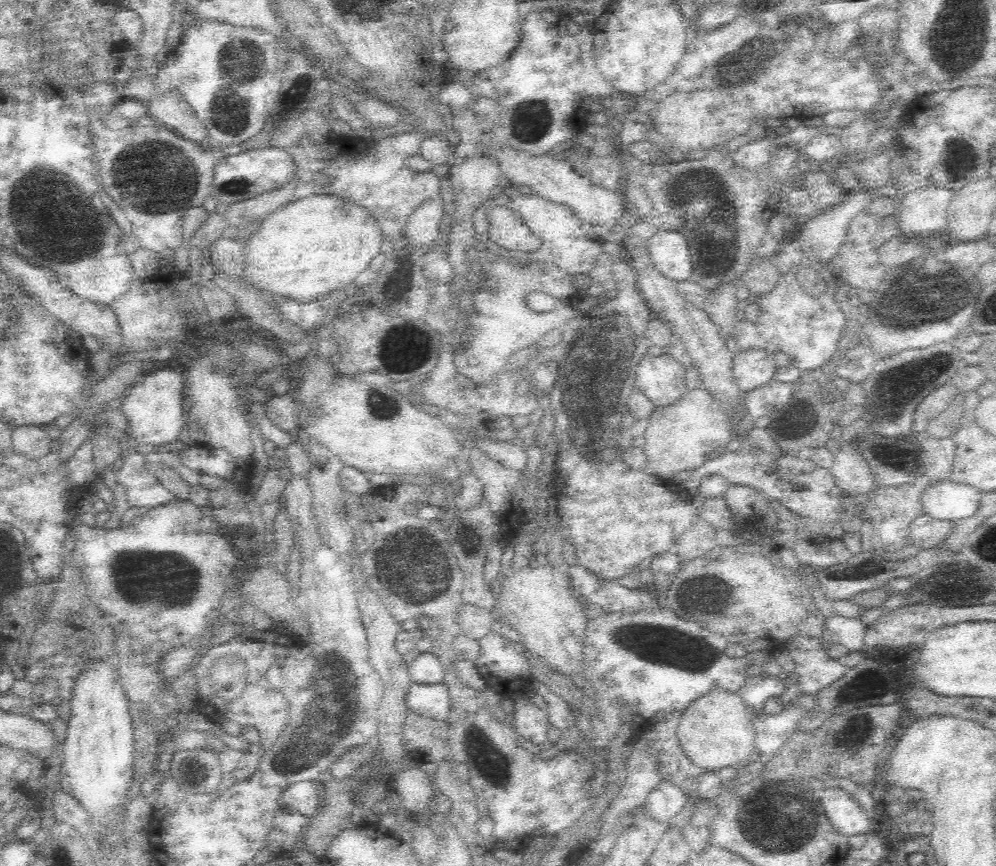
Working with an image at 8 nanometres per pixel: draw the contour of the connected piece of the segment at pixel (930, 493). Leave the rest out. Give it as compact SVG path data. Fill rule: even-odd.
M936 482L922 494L926 514L938 520L962 520L978 510L980 492L970 486L954 482Z

